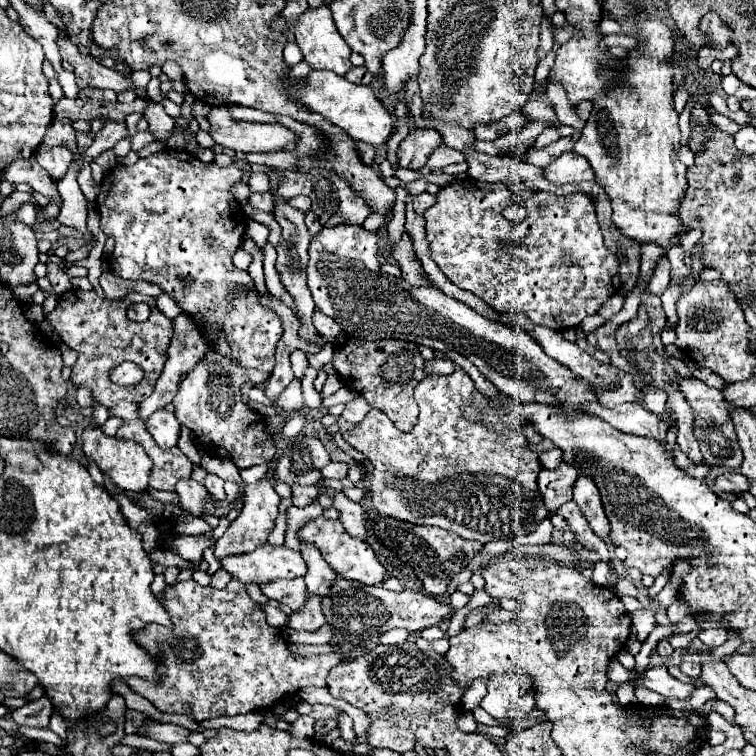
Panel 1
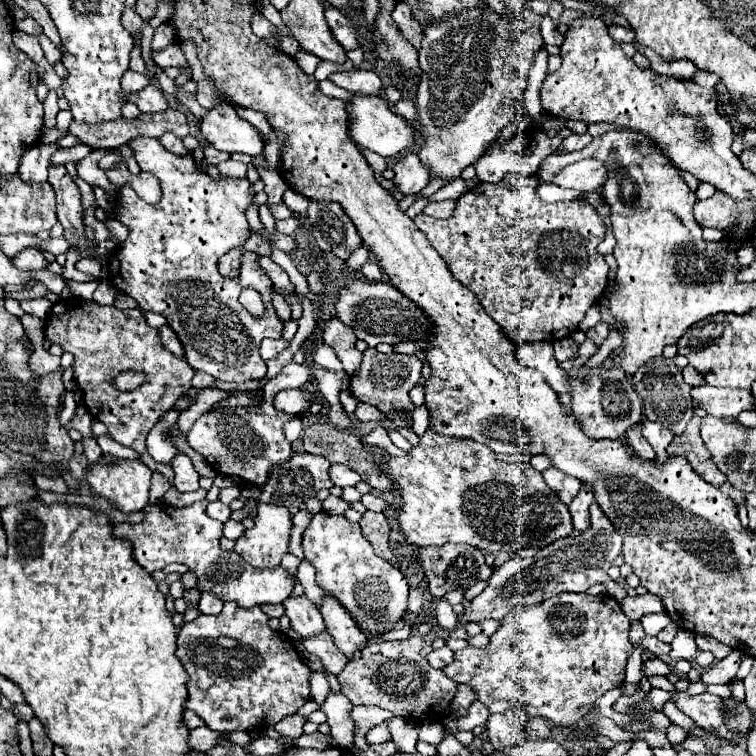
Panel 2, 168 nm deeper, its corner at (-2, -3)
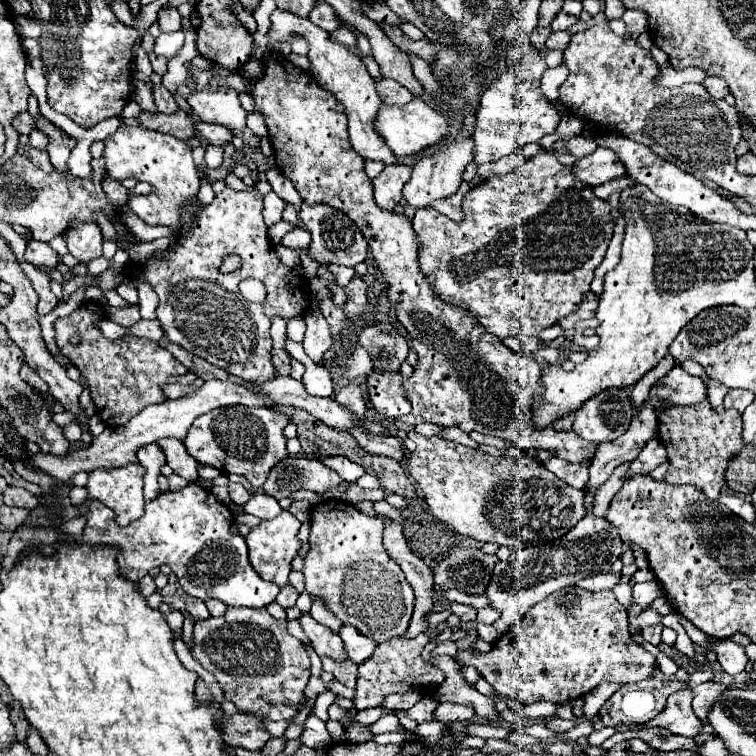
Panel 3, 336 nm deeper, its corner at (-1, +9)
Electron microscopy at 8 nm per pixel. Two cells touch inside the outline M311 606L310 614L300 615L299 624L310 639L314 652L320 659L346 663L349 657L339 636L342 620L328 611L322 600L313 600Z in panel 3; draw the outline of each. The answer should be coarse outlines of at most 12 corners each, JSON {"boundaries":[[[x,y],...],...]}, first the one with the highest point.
{"boundaries":[[[313,600],[311,616],[334,633],[340,633],[342,620],[326,609],[322,600]],[[302,613],[299,624],[320,659],[349,657],[339,633]]]}

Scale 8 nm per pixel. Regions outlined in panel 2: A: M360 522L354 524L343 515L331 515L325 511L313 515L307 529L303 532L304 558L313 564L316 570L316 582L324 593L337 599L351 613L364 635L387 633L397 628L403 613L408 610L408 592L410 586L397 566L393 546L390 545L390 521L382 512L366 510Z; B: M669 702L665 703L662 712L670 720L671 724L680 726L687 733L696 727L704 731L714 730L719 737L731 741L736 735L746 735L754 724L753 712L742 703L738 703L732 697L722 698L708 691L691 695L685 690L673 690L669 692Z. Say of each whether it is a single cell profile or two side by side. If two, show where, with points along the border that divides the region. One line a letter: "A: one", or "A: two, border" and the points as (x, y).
A: two, border (358, 523), (360, 532), (372, 549), (378, 555), (396, 565)
B: two, border (669, 701), (671, 700), (697, 726)

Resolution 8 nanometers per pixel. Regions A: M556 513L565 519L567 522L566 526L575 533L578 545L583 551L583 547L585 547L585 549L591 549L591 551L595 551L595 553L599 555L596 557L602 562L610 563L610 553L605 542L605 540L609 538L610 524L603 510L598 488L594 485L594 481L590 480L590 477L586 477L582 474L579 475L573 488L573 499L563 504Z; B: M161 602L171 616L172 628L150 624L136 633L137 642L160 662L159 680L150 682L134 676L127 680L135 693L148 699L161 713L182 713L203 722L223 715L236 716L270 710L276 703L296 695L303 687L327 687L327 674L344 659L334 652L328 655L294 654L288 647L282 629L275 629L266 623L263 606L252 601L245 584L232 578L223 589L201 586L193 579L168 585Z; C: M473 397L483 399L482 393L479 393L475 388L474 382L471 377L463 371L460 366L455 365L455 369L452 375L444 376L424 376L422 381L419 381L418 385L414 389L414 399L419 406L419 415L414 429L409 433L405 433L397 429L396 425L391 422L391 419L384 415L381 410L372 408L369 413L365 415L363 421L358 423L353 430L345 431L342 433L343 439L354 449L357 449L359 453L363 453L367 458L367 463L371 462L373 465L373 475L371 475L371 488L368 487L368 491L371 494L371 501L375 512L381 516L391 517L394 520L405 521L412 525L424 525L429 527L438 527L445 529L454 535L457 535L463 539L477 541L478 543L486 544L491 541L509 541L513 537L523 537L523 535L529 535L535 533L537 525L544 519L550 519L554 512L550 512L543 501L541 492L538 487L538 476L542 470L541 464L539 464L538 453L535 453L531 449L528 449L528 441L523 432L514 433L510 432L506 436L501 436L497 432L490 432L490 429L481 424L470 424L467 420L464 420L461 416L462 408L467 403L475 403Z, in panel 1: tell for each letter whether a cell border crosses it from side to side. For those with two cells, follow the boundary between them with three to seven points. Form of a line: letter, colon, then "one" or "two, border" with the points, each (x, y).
A: two, border (572, 499), (580, 509), (590, 528), (604, 540)
B: one
C: one

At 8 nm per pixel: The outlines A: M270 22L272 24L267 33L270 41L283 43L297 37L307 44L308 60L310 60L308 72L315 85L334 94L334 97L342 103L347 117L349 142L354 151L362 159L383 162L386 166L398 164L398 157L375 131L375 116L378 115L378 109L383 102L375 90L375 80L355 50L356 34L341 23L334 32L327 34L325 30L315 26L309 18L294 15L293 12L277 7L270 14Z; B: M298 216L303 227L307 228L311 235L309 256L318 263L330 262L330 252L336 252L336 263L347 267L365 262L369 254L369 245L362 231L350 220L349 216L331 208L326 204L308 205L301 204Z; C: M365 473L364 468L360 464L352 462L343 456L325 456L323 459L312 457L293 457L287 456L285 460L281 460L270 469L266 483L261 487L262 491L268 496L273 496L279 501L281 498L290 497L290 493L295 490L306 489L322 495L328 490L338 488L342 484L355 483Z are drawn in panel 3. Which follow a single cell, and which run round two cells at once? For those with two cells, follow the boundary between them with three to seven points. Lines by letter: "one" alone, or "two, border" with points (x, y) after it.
A: two, border (329, 34), (336, 41), (354, 50)
B: one
C: two, border (321, 459), (324, 464), (333, 469), (347, 482)

